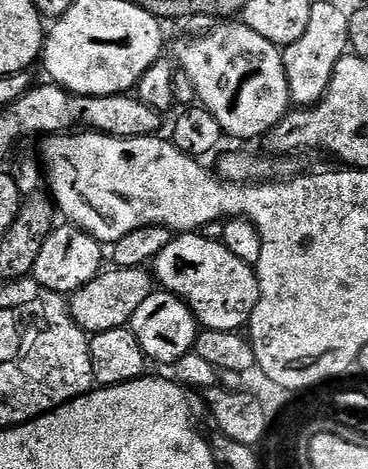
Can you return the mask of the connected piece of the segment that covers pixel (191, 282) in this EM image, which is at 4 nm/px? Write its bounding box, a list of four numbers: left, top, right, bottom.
[152,232,263,333]

